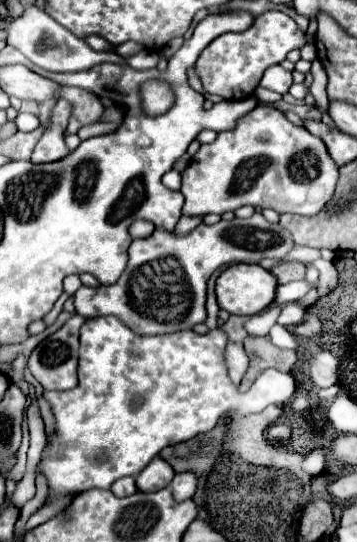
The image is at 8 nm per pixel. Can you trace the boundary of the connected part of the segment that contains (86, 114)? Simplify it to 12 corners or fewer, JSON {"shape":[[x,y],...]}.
{"shape":[[59,87],[73,107],[67,133],[99,121],[103,105],[81,89]]}

